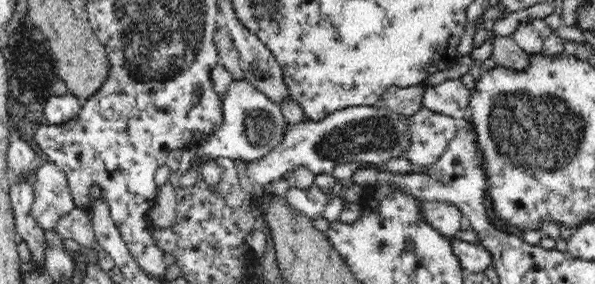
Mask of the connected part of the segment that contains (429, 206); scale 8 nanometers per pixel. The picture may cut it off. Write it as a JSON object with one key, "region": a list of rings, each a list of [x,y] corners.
{"region":[[[430,200],[423,203],[423,211],[436,228],[444,235],[454,237],[462,229],[462,210],[449,201]]]}

